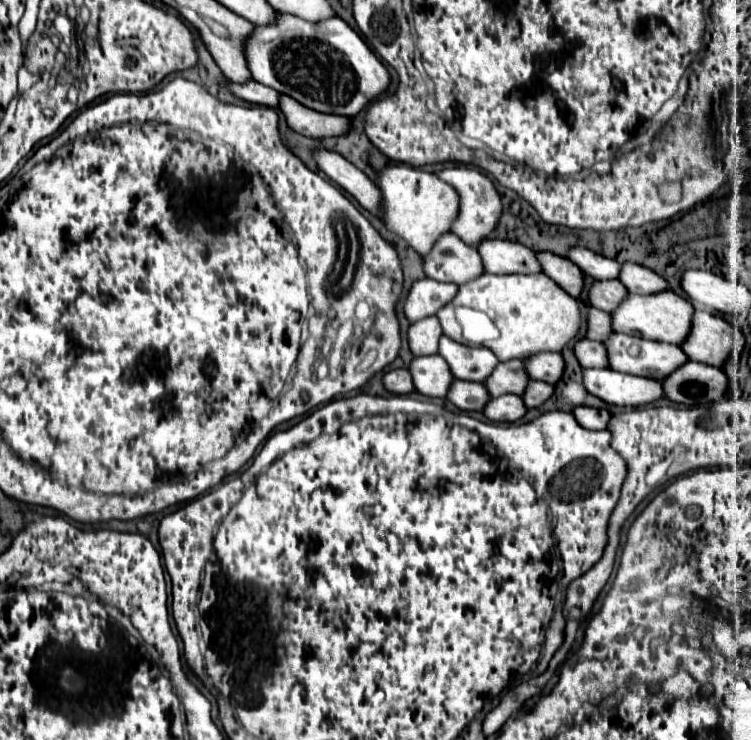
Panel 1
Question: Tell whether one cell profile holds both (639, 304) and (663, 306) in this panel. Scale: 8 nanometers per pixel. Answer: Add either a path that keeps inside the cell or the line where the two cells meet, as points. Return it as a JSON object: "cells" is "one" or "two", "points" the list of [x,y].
{"cells":"one","points":[[651,306]]}

